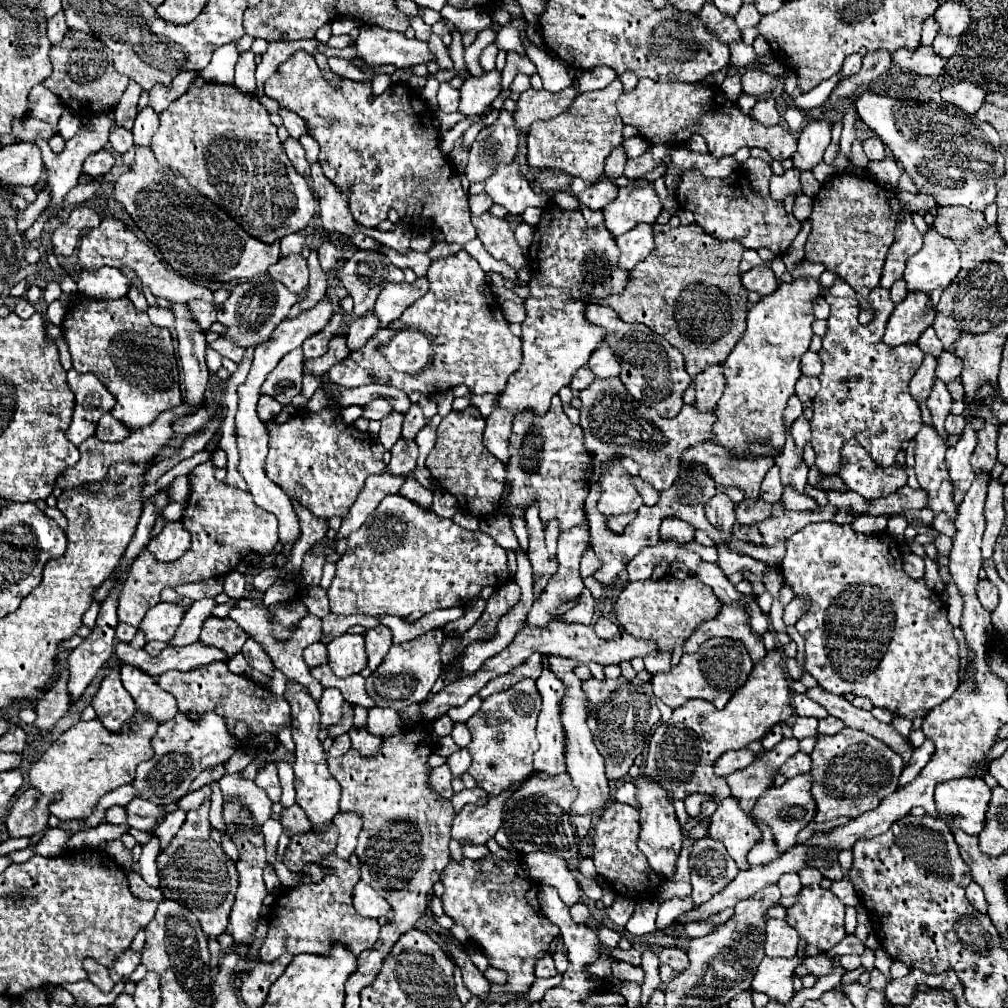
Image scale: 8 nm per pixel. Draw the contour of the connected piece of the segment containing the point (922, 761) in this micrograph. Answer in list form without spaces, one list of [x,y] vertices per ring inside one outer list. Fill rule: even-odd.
[[[926,738],[922,746],[914,748],[912,760],[910,760],[910,764],[904,768],[904,772],[902,772],[902,776],[900,776],[900,786],[912,782],[912,780],[922,772],[922,768],[930,762],[932,754],[934,754],[934,742],[932,742],[930,738]]]

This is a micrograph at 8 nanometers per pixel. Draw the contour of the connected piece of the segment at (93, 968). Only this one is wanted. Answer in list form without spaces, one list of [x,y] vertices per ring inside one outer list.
[[[86,958],[84,968],[88,970],[88,980],[90,980],[94,986],[98,986],[102,992],[108,994],[108,992],[114,988],[114,982],[112,982],[112,978],[108,976],[108,968],[106,968],[106,966],[98,964],[96,960]]]

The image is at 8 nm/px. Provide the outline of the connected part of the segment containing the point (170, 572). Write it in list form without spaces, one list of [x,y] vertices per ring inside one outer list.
[[[212,462],[196,466],[190,474],[190,498],[184,510],[182,524],[192,536],[192,548],[174,562],[158,562],[148,550],[144,550],[128,572],[118,598],[118,620],[140,626],[146,610],[160,602],[160,590],[188,582],[200,582],[214,576],[230,574],[248,554],[272,554],[278,542],[278,522],[274,514],[254,506],[248,492],[232,488],[214,478]]]

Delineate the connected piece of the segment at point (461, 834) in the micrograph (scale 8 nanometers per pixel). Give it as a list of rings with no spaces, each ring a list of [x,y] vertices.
[[[520,782],[512,784],[508,790],[504,790],[498,796],[488,796],[488,804],[476,806],[468,804],[462,812],[456,814],[454,826],[452,826],[452,838],[460,844],[486,844],[490,838],[494,838],[496,830],[502,824],[502,810],[506,800],[520,788]]]

